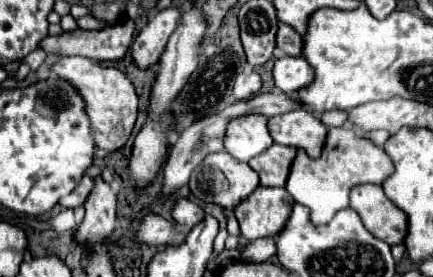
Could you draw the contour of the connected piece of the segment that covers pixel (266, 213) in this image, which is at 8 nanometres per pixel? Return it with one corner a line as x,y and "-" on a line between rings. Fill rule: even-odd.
258,187
246,201
236,205
234,213
240,223
240,235
246,237
248,241
254,239
264,239
264,237
278,237
280,229
284,229
284,221
288,221
288,213
292,213
292,197
286,189
268,189
268,187

